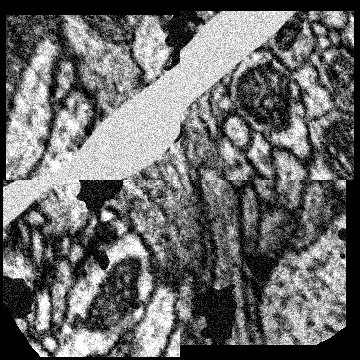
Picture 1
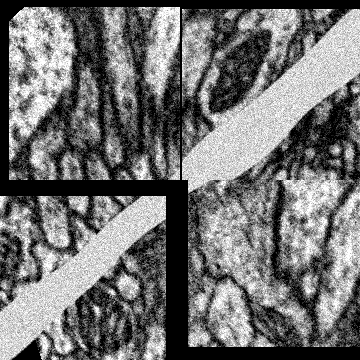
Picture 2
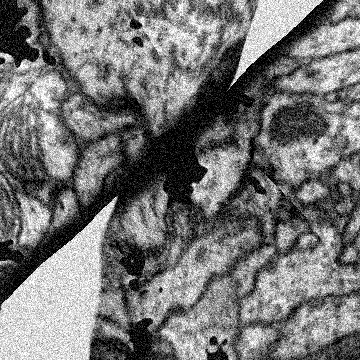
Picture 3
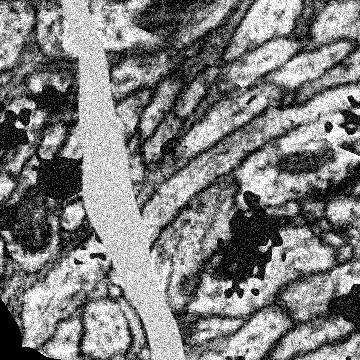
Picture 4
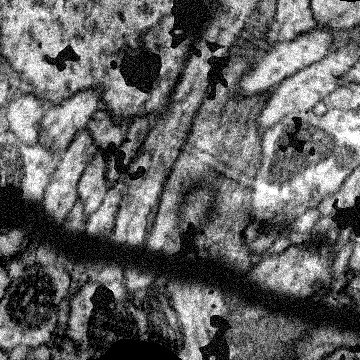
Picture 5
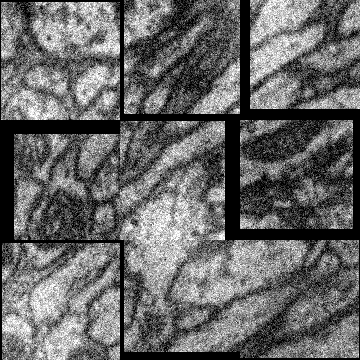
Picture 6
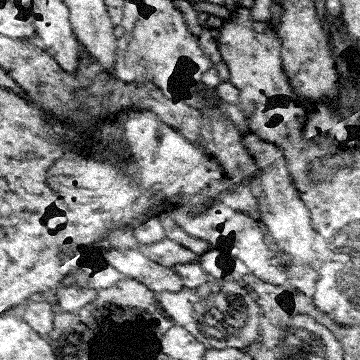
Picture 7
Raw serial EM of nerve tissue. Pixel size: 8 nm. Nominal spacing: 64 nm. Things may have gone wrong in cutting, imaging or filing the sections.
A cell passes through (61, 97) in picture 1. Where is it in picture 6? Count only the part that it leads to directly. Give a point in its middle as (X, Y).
(190, 317)

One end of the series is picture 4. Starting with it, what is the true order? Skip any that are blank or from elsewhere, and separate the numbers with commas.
4, 6, 2, 1, 5, 3, 7

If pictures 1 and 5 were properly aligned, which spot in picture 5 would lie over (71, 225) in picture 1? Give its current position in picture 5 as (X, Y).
(288, 258)

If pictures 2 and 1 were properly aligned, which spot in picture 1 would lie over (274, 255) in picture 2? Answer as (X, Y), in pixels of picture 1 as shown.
(104, 94)

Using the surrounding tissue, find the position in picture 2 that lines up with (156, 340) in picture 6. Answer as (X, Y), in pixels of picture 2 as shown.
(288, 333)

